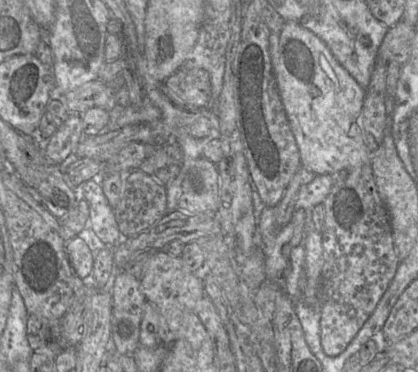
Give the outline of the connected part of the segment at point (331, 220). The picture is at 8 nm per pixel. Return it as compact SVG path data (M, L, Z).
M372 163L353 168L342 180L335 180L323 202L325 209L322 245L324 265L319 288L321 345L329 356L342 353L376 308L399 264L389 213L377 190Z

